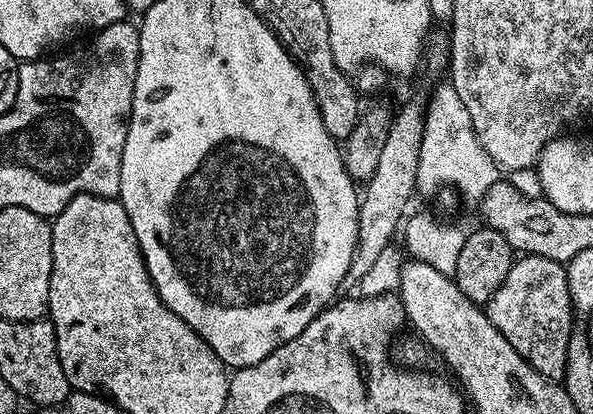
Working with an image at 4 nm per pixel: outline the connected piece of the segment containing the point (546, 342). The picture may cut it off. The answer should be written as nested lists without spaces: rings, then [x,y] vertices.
[[[523,254],[515,258],[508,269],[508,277],[504,277],[500,289],[492,293],[484,310],[492,325],[504,333],[508,345],[512,345],[536,373],[546,379],[562,380],[570,333],[576,327],[576,312],[568,293],[568,277],[563,264],[539,255]]]

